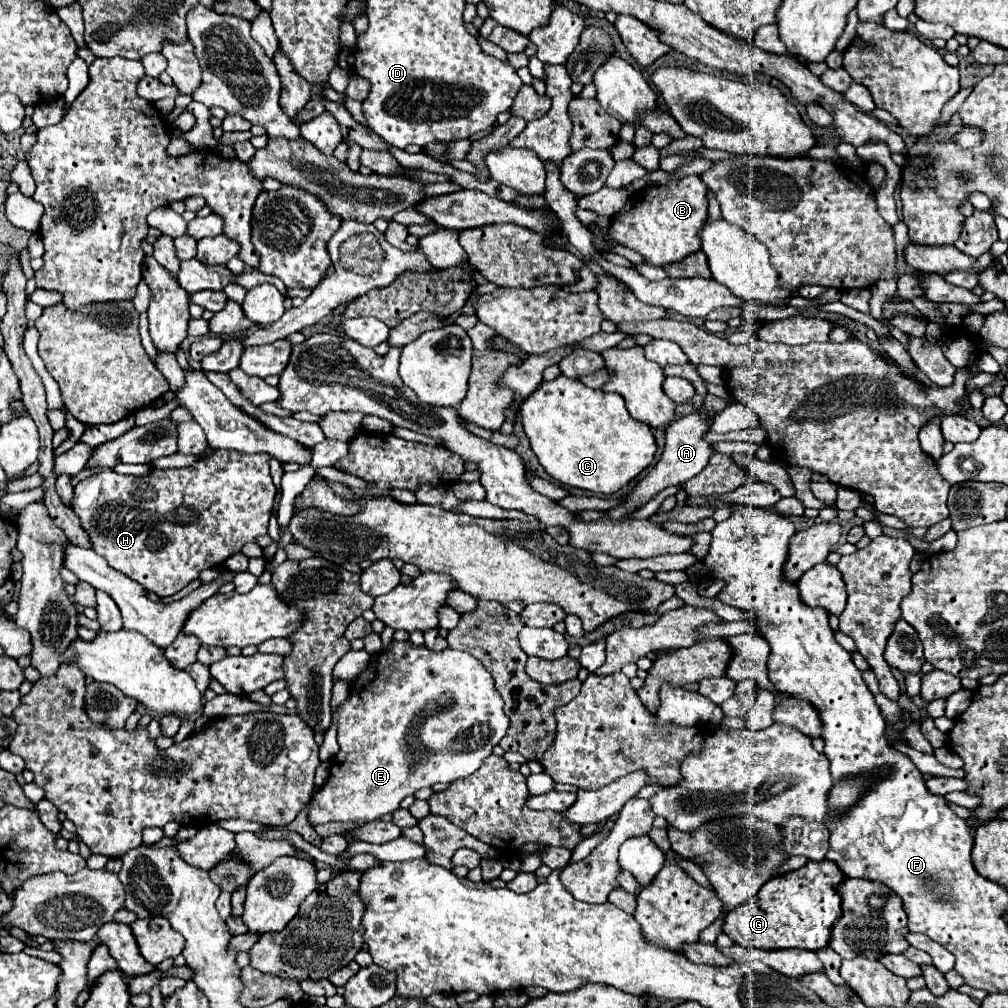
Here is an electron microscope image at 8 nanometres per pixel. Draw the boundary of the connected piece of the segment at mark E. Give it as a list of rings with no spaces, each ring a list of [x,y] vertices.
[[[391,641],[383,651],[379,651],[377,655],[373,655],[367,663],[367,667],[349,683],[349,695],[345,699],[345,703],[341,703],[337,707],[337,743],[339,743],[339,753],[333,757],[331,761],[331,771],[329,771],[329,781],[317,791],[313,805],[309,810],[307,819],[310,825],[316,826],[326,824],[329,821],[341,821],[341,823],[355,823],[355,825],[365,825],[371,821],[381,819],[383,815],[393,813],[395,809],[399,809],[399,803],[413,795],[415,791],[423,789],[423,787],[431,787],[435,783],[451,783],[455,779],[463,779],[471,773],[475,773],[483,759],[489,757],[493,753],[493,747],[501,741],[501,737],[505,735],[509,727],[509,719],[503,713],[503,699],[501,695],[495,691],[493,685],[493,677],[491,673],[487,673],[487,669],[483,669],[483,665],[467,651],[457,651],[457,649],[443,649],[443,651],[431,651],[427,645],[415,647],[411,645],[411,641]]]

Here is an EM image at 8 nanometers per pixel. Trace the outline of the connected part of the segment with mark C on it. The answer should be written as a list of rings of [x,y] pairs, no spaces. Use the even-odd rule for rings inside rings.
[[[559,375],[557,379],[541,381],[521,403],[519,415],[543,469],[569,487],[611,495],[637,477],[657,451],[651,429],[633,421],[621,395],[591,389],[579,379]]]

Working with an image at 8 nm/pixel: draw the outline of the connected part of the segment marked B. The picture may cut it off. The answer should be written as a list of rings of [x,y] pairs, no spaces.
[[[689,175],[675,185],[643,189],[643,193],[633,193],[625,207],[611,221],[611,239],[643,255],[647,265],[667,267],[683,257],[697,253],[701,241],[697,231],[707,221],[707,185],[701,177]]]

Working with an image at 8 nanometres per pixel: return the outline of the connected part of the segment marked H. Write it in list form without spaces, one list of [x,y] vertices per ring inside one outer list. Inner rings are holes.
[[[215,449],[209,457],[197,461],[191,467],[185,469],[151,469],[149,475],[145,477],[133,477],[133,475],[119,475],[113,469],[95,473],[83,481],[79,481],[75,485],[75,497],[71,501],[71,509],[75,511],[75,515],[81,519],[81,525],[85,529],[85,533],[91,537],[93,549],[95,553],[99,553],[101,557],[107,559],[107,563],[117,569],[119,573],[131,577],[133,581],[139,581],[139,585],[143,585],[147,591],[159,595],[159,597],[167,597],[167,595],[175,595],[179,593],[185,585],[189,585],[193,579],[199,577],[199,573],[203,569],[209,567],[217,567],[221,565],[227,557],[239,553],[243,549],[245,543],[255,541],[261,535],[267,535],[267,527],[269,527],[269,517],[271,517],[271,509],[273,509],[273,501],[275,501],[275,485],[271,481],[269,475],[269,459],[271,455],[267,453],[257,453],[257,455],[247,455],[247,453],[239,453],[239,451],[225,451],[225,449]]]

